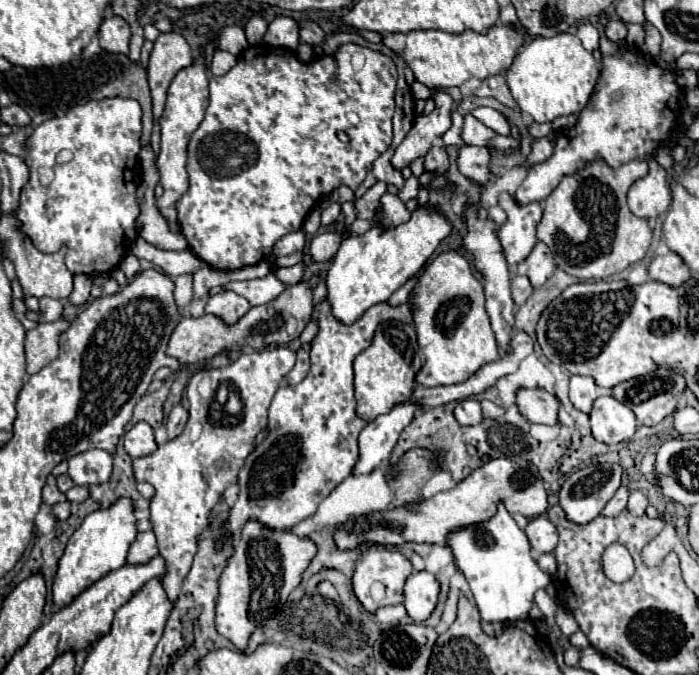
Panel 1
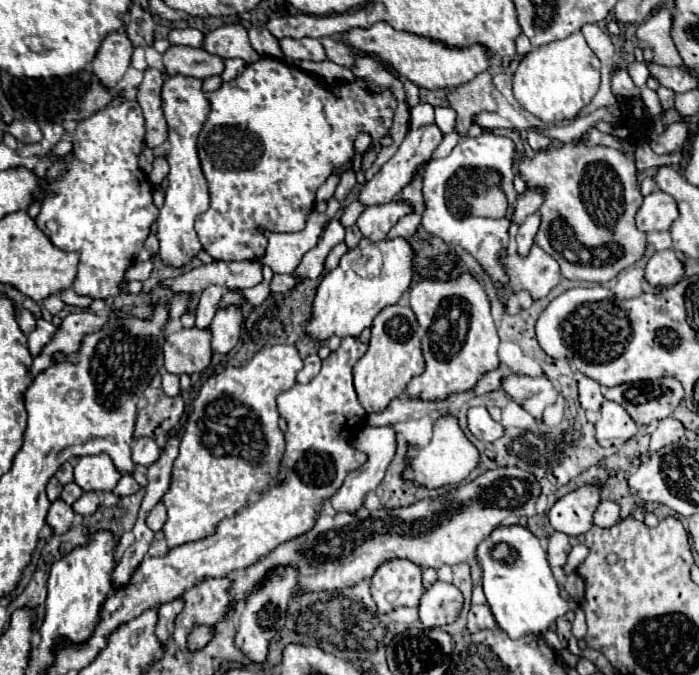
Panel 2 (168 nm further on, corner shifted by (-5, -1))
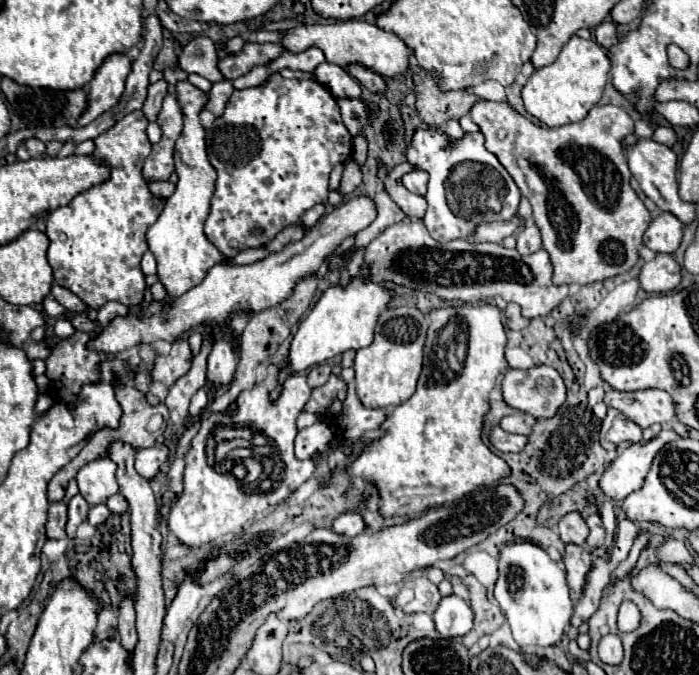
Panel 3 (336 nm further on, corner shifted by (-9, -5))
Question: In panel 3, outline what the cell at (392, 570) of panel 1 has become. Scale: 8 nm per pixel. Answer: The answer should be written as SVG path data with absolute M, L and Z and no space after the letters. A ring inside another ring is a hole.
M421 572L412 573L400 585L399 593L391 598L391 603L406 614L423 612L433 614L441 594L433 582L429 582Z

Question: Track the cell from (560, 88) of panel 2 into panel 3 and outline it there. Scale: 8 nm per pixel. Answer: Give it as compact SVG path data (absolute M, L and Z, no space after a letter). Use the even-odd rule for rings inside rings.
M571 36L571 40L563 46L557 60L549 66L535 70L523 86L525 110L549 128L579 122L601 100L603 88L609 78L609 70L611 60L593 38L583 40L579 36Z

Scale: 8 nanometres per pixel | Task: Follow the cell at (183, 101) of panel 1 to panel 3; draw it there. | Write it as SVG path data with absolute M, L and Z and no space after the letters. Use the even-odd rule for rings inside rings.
M183 80L175 84L175 96L183 112L183 132L175 146L175 172L179 182L175 192L165 200L165 210L159 220L147 232L149 250L157 260L157 276L165 284L169 296L181 296L183 292L197 286L207 270L223 260L219 250L205 238L203 224L209 216L211 196L215 192L215 170L207 160L205 152L205 128L199 122L199 114L207 102L207 94Z

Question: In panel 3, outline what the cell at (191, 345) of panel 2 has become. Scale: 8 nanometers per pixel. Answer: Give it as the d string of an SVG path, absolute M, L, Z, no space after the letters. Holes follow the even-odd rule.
M183 338L175 340L169 356L157 356L155 368L151 372L153 380L159 380L159 382L163 382L167 386L175 384L183 374L189 372L191 358L193 358L193 354L191 354L189 342L183 340Z

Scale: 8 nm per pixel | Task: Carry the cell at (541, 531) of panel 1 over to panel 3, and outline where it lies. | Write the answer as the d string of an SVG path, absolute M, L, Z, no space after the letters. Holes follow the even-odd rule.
M567 544L565 546L565 556L563 556L563 564L565 564L565 572L567 572L567 584L571 590L575 590L577 594L581 594L583 584L585 584L585 574L591 568L591 554L587 552L587 548L577 546L577 544Z

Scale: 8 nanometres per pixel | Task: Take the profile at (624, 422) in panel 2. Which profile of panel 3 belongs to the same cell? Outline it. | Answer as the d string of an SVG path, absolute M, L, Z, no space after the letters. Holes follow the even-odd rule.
M609 408L603 420L601 432L599 432L601 446L607 448L607 444L639 442L639 440L641 440L641 428L633 420L629 420L625 414L621 414L619 410Z

